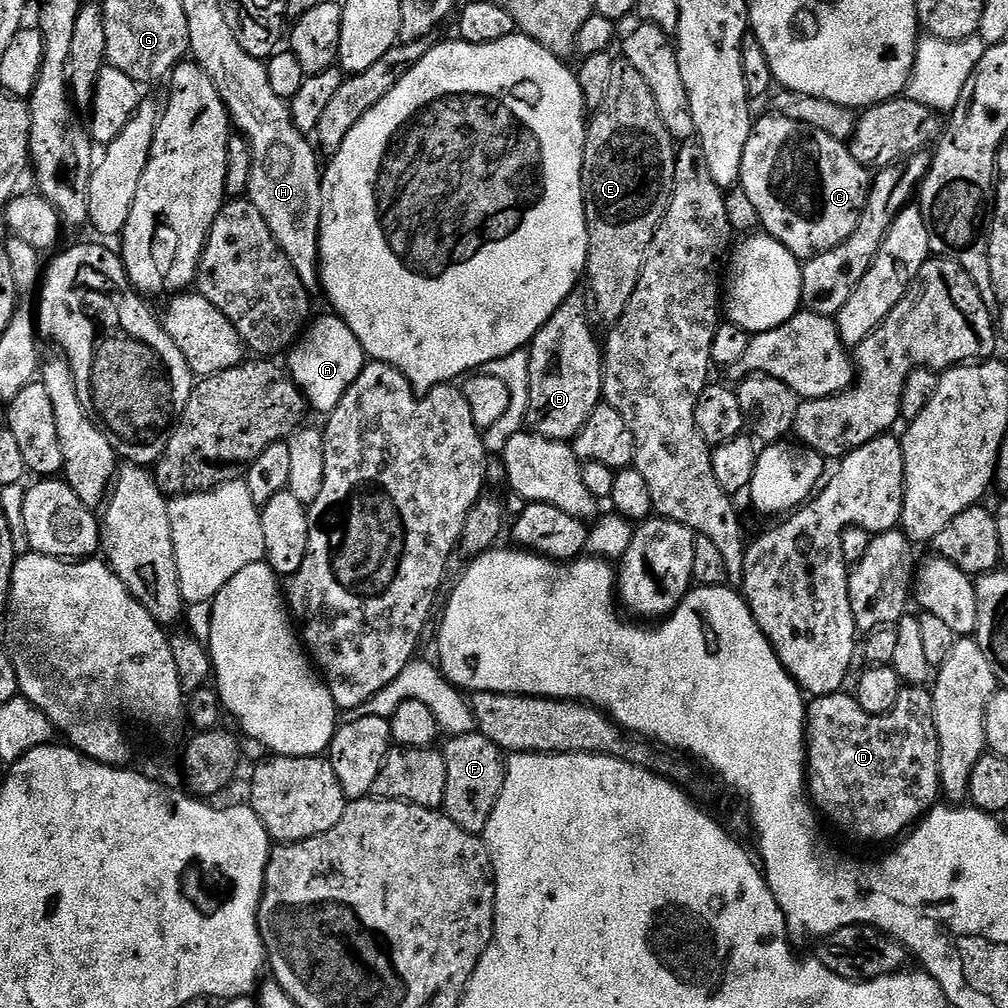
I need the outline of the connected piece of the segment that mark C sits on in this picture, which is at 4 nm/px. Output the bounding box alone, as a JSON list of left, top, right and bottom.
[739,114,870,262]

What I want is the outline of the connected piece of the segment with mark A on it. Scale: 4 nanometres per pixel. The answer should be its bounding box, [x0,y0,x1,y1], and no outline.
[286,314,368,416]

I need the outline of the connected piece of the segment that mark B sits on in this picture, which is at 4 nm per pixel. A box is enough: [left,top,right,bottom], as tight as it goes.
[524,294,604,440]

